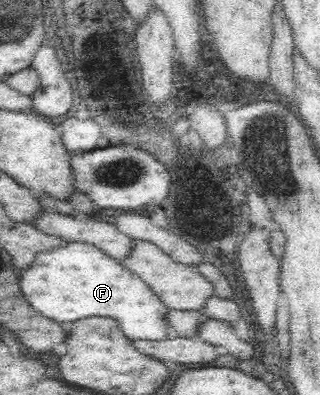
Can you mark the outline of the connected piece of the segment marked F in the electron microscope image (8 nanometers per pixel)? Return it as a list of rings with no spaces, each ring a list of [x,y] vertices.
[[[68,242],[68,246],[42,253],[26,272],[20,272],[24,296],[34,309],[58,322],[76,322],[92,316],[118,320],[120,329],[131,340],[163,341],[176,338],[170,325],[170,309],[146,281],[123,261],[104,253],[96,245]]]

